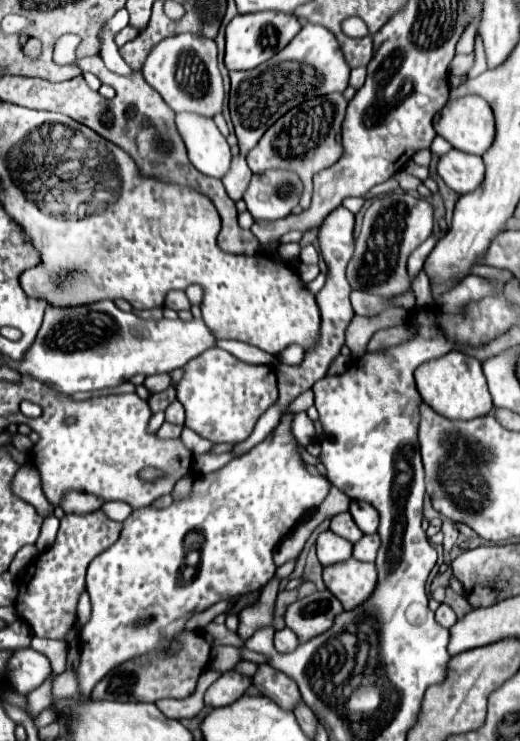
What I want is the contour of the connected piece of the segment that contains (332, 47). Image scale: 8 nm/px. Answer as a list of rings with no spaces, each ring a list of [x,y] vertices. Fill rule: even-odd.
[[[305,23],[305,27],[299,31],[299,35],[271,61],[265,61],[265,65],[259,65],[257,69],[249,71],[231,71],[231,119],[235,125],[235,135],[239,139],[241,155],[239,159],[233,159],[229,175],[225,175],[223,185],[227,189],[227,195],[233,201],[239,201],[245,195],[245,189],[249,187],[249,181],[253,177],[251,169],[245,165],[245,155],[257,145],[257,141],[263,137],[263,133],[287,111],[297,107],[299,103],[327,95],[333,91],[345,91],[349,83],[349,65],[345,63],[345,57],[339,49],[339,43],[335,35],[325,29],[323,25]]]

